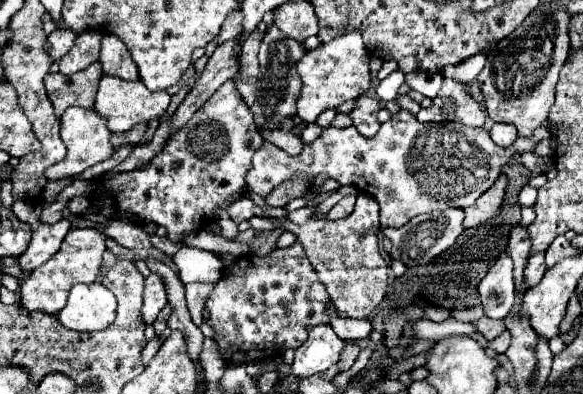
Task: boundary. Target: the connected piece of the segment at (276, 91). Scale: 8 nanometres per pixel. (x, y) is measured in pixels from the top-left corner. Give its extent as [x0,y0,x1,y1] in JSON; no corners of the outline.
[250,25,304,133]

